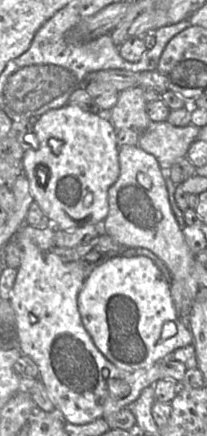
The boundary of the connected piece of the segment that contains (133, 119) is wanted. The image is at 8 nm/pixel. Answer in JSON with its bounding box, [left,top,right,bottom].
[105,86,152,132]

